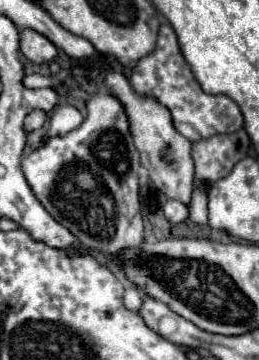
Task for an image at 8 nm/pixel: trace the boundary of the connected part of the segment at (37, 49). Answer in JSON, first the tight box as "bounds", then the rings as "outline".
{"bounds":[19,29,57,63],"outline":[[[23,29],[19,41],[21,55],[31,63],[51,63],[57,55],[57,47],[41,33],[35,33],[33,29]]]}

